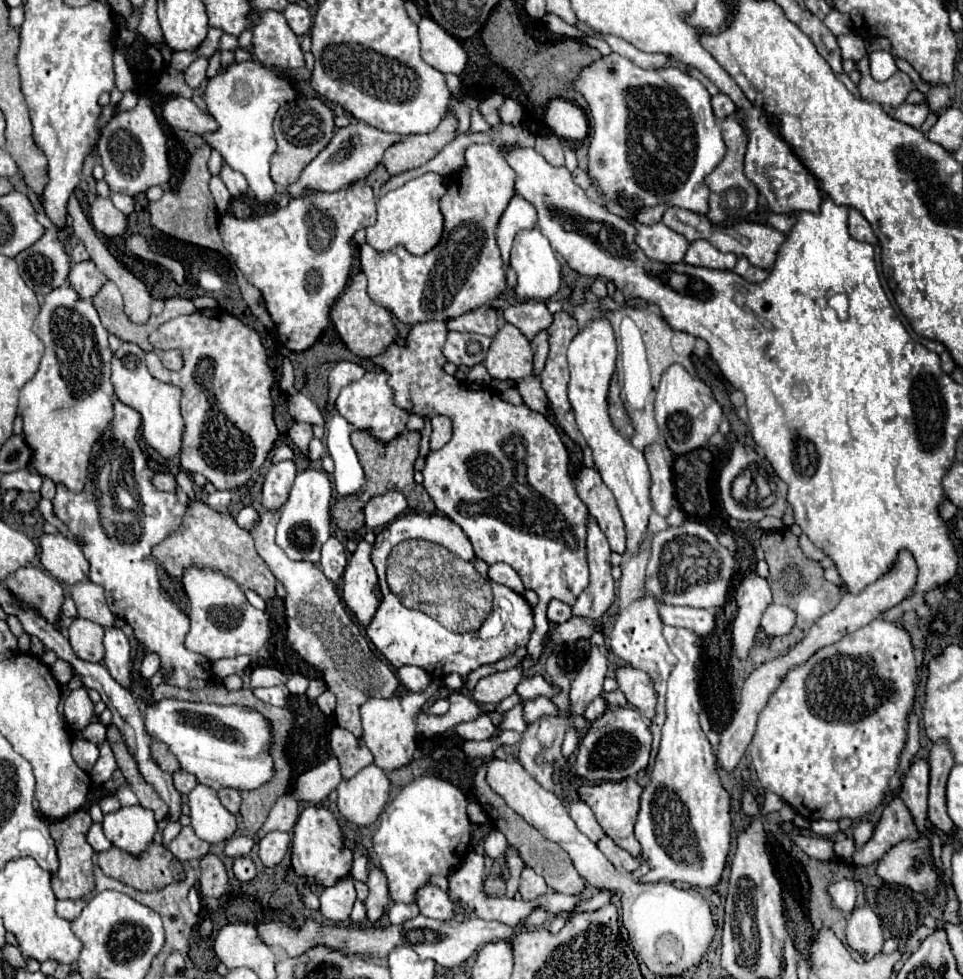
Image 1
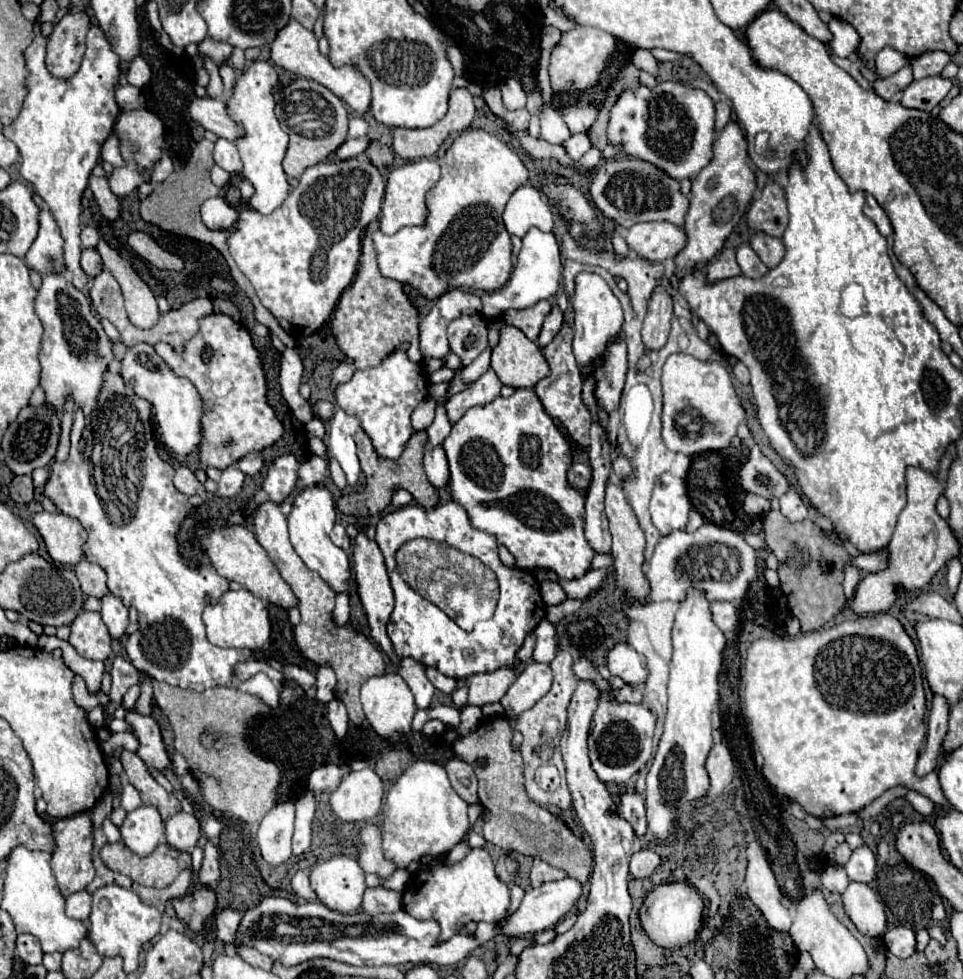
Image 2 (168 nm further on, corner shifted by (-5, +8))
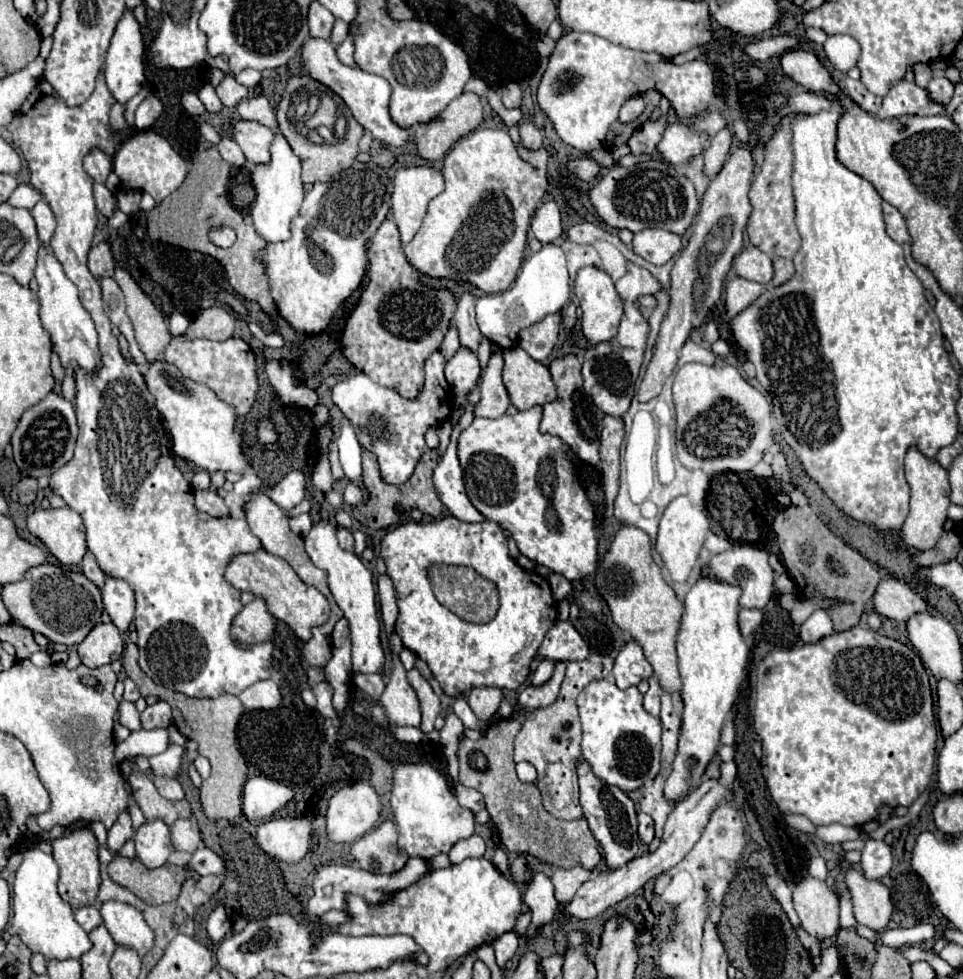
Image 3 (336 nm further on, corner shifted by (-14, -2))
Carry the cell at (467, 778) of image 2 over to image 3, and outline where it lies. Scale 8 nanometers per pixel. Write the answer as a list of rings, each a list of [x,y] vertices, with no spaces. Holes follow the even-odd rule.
[[[472,688],[468,694],[468,704],[472,712],[478,716],[478,720],[482,722],[494,718],[502,700],[504,700],[504,694],[500,688]]]

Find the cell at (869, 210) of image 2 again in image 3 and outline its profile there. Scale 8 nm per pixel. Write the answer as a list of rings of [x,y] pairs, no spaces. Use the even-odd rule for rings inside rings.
[[[882,202],[882,210],[884,210],[884,222],[886,222],[888,236],[898,244],[908,242],[910,236],[908,236],[908,230],[906,230],[904,216],[894,206],[890,206],[888,202]]]

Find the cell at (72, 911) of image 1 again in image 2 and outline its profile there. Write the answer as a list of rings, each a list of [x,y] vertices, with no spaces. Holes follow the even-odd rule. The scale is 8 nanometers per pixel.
[[[81,890],[67,898],[67,916],[85,922],[89,914],[91,914],[91,894]]]

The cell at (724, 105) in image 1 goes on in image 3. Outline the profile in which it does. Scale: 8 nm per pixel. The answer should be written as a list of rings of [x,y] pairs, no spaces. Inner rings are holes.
[[[724,126],[712,140],[710,146],[704,152],[704,176],[714,178],[722,164],[726,162],[728,154],[730,154],[730,146],[732,146],[732,130],[728,126]]]

